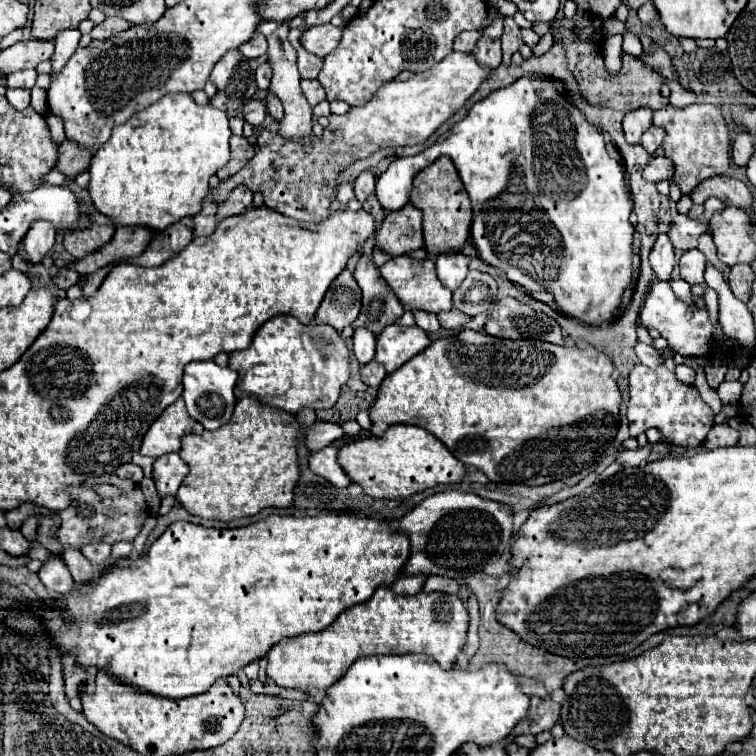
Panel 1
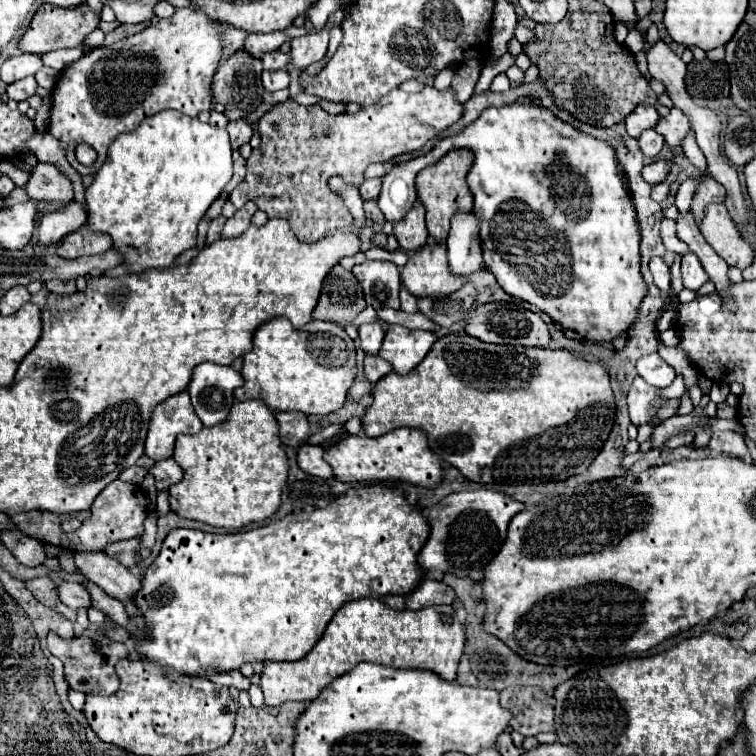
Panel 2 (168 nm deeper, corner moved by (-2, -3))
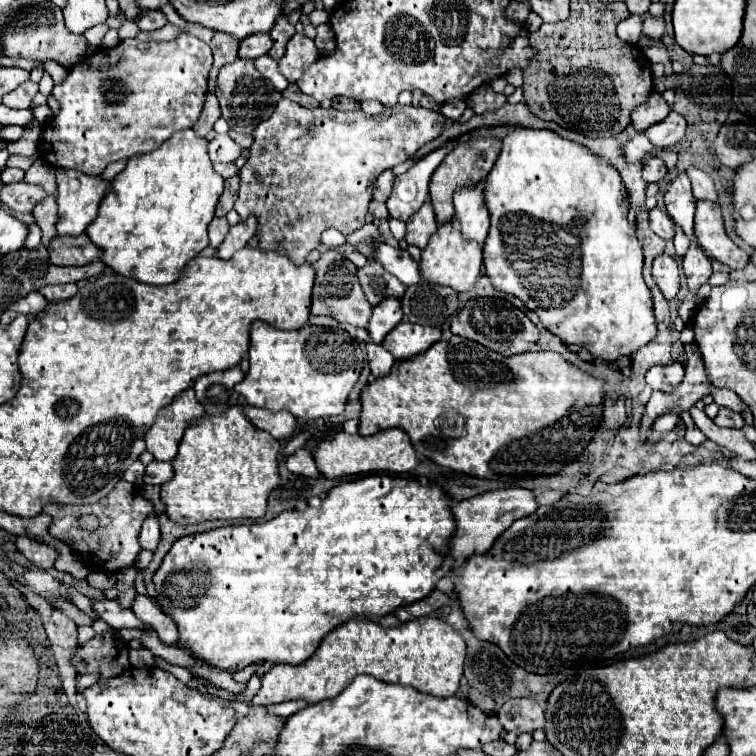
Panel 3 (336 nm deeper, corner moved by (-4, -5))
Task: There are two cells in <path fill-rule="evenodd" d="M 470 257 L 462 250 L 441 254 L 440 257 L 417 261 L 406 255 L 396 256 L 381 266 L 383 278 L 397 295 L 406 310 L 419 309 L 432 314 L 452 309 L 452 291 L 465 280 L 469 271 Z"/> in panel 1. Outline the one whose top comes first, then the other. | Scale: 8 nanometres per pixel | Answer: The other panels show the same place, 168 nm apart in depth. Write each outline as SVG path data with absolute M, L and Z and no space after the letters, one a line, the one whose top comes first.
M462 250L441 254L434 258L434 261L439 280L451 291L455 291L467 277L470 257Z
M406 255L396 256L381 266L380 271L406 310L419 309L436 314L452 309L452 291L439 280L434 258L429 256L426 260L417 261Z

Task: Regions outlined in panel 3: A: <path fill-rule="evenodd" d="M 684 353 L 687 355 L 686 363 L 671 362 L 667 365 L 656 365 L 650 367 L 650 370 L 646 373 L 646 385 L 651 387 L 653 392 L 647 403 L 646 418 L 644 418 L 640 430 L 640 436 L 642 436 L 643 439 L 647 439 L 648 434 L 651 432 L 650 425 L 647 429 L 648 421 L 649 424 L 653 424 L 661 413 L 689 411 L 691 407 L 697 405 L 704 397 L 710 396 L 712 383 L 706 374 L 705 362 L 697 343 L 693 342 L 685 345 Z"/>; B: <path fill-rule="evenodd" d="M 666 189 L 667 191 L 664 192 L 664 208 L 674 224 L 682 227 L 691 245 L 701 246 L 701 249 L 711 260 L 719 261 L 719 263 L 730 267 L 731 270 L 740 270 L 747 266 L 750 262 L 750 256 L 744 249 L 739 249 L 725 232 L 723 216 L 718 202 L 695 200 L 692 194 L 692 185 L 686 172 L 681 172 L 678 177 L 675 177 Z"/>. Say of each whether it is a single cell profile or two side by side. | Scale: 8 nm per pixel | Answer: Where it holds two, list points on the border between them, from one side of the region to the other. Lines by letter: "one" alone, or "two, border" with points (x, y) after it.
A: two, border (684, 364), (682, 380), (673, 391), (653, 390)
B: two, border (695, 200), (692, 230), (697, 244)

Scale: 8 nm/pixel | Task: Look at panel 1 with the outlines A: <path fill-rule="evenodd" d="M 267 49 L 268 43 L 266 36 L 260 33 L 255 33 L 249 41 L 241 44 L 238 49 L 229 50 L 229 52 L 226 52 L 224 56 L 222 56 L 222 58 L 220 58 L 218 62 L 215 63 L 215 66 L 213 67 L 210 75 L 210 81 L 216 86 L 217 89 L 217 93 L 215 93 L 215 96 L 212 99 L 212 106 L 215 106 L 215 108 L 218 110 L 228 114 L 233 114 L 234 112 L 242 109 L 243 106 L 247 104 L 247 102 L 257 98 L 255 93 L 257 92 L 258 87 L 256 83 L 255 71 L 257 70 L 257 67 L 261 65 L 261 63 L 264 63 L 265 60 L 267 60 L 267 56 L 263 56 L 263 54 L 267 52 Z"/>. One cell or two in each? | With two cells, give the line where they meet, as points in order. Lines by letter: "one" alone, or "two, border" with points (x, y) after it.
A: two, border (238, 48), (246, 57), (262, 56)

